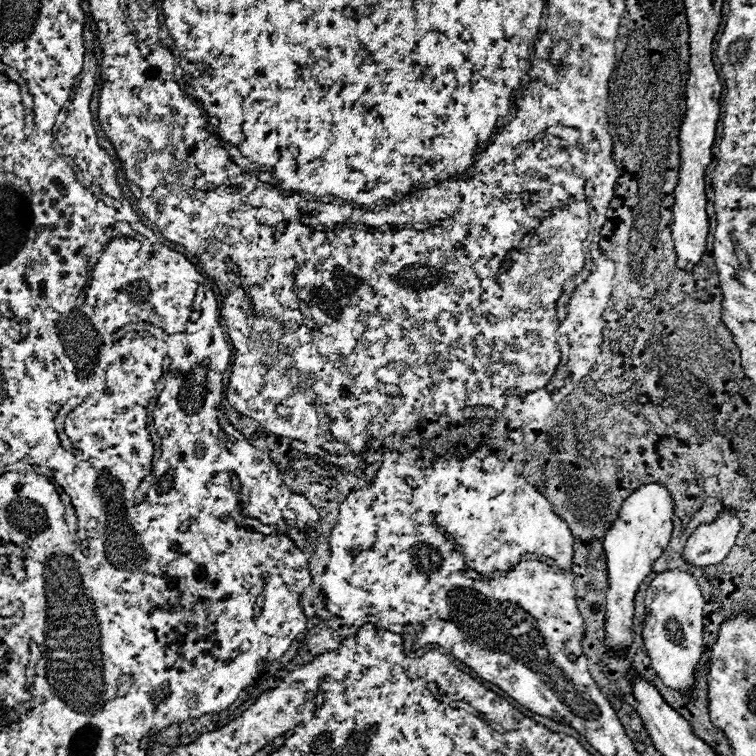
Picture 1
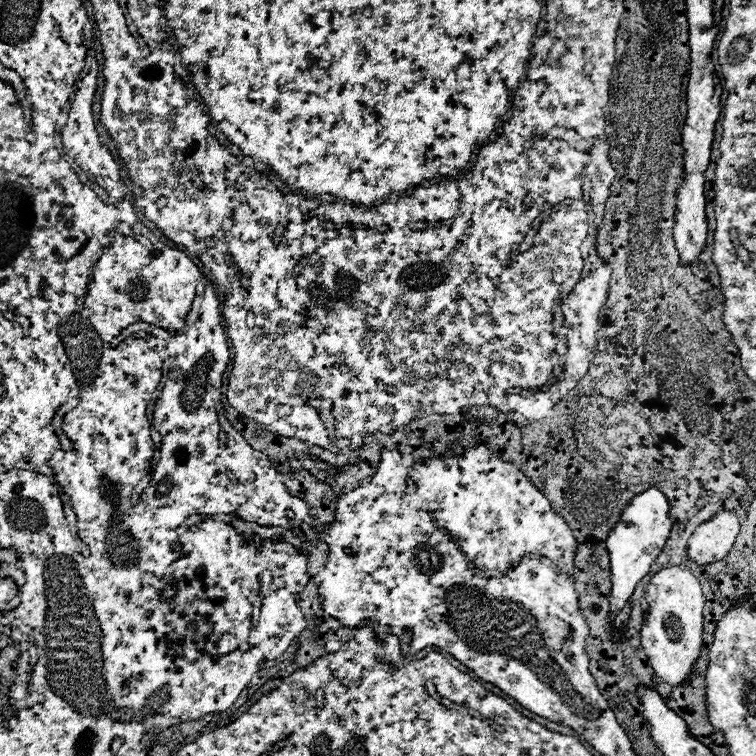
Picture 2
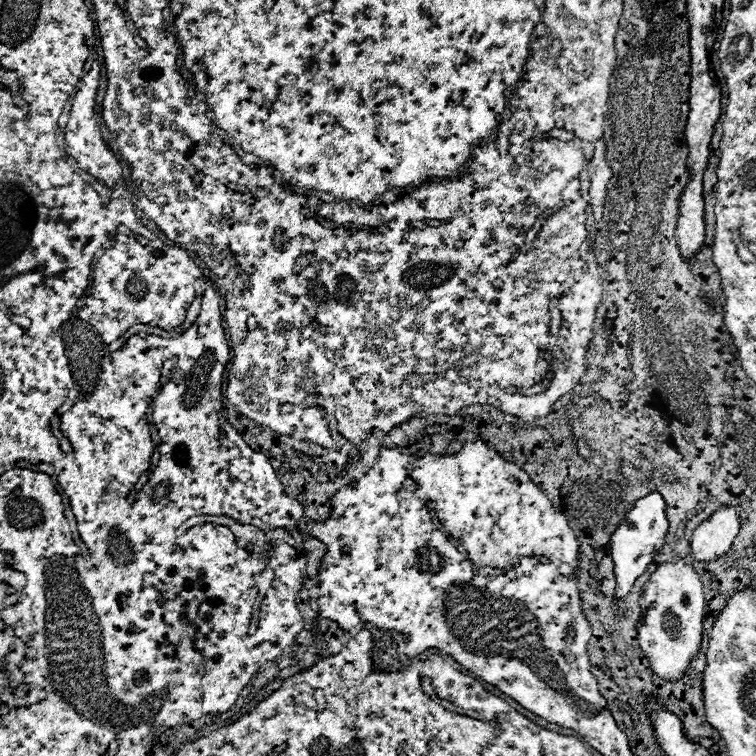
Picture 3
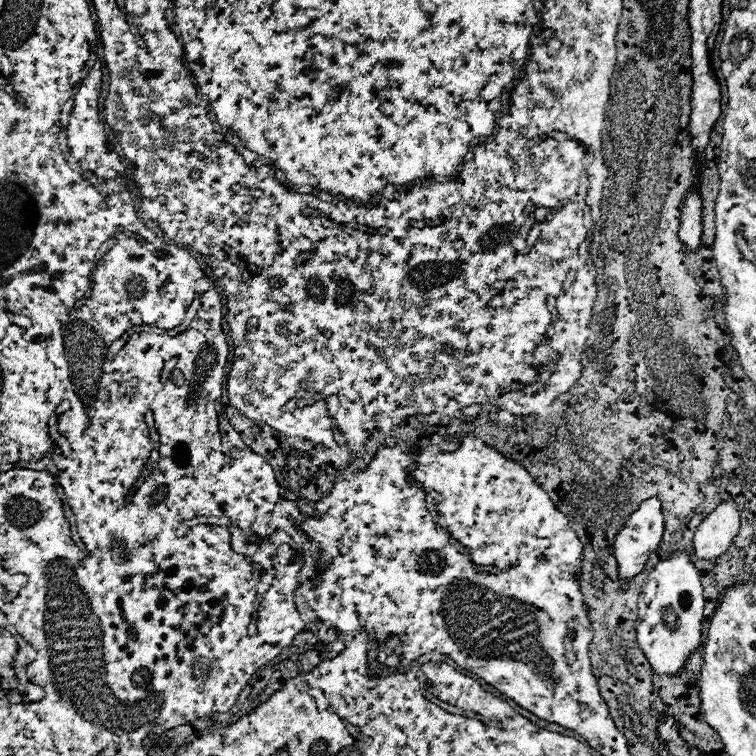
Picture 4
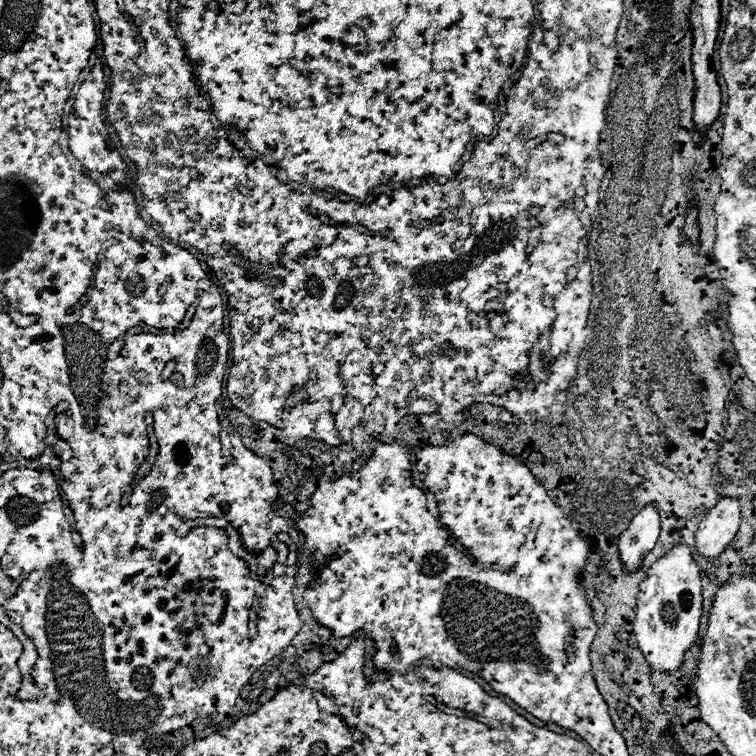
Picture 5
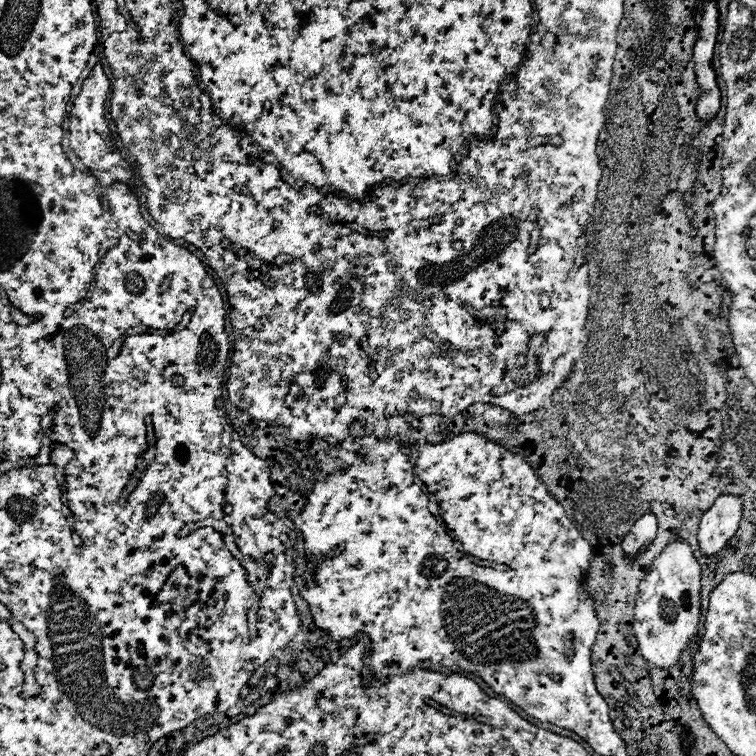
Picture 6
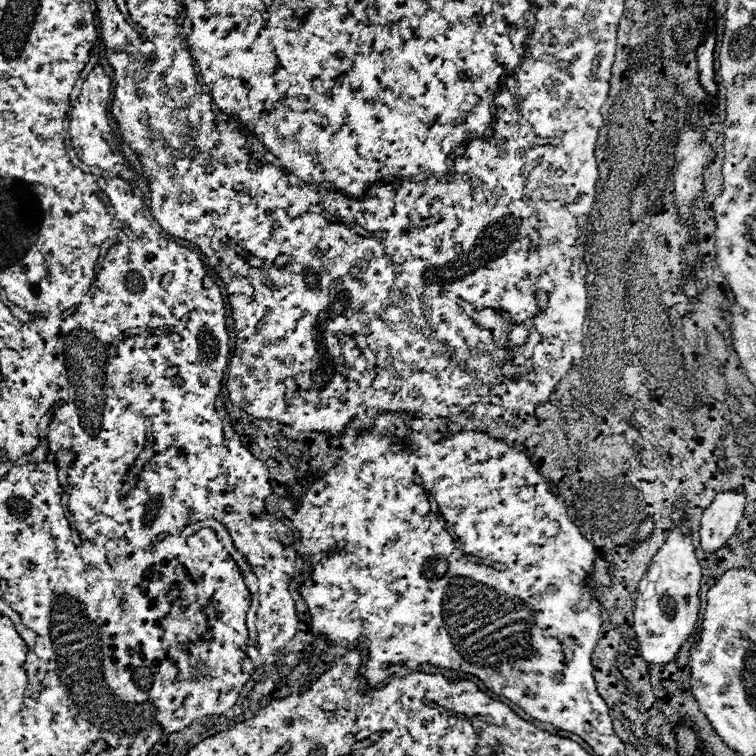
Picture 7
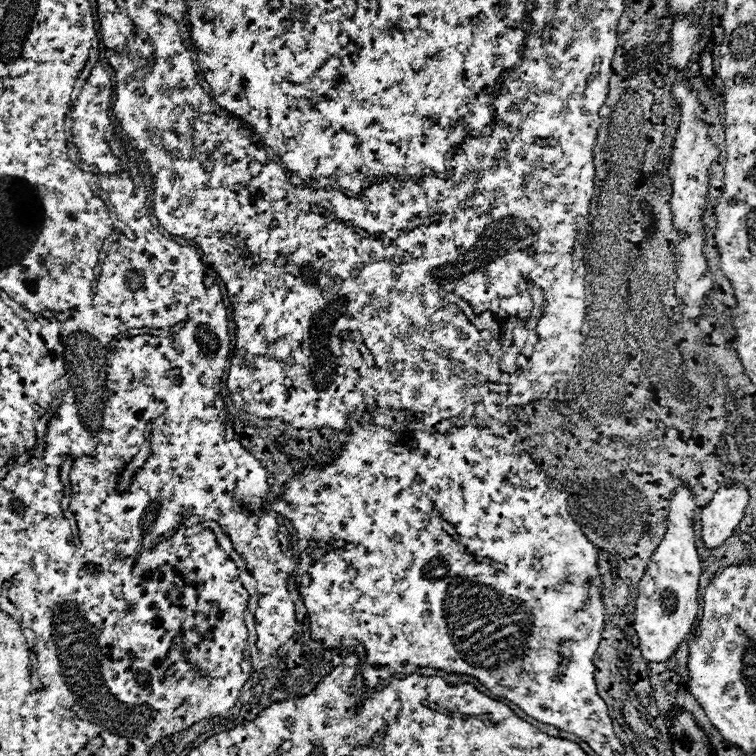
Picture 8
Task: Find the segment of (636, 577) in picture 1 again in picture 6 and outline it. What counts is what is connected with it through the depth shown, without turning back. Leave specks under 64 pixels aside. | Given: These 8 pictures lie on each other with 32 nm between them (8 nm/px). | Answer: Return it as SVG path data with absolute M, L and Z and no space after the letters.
M646 512L642 518L636 520L632 532L624 538L622 548L624 548L626 554L630 554L630 556L636 554L638 548L650 544L650 542L656 538L656 530L658 530L658 526L656 526L656 516L654 516L652 512Z

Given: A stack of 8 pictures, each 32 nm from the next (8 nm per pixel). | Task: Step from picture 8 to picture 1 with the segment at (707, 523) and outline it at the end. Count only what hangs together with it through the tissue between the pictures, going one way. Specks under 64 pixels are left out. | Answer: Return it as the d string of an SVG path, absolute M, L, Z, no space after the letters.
M722 512L714 522L702 524L688 538L684 548L686 562L694 566L712 566L722 562L732 550L736 536L740 532L740 522L736 516Z

